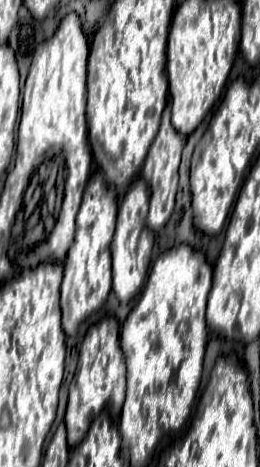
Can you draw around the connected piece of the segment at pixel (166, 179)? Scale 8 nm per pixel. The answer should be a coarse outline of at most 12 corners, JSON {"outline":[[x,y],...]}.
{"outline":[[164,109],[142,167],[150,187],[146,227],[160,231],[172,215],[186,137]]}

